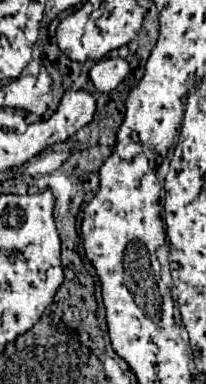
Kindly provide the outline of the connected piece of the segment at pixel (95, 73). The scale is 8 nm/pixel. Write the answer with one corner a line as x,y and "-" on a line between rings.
104,58
96,62
90,70
90,80
94,82
96,90
112,92
126,76
130,68
124,58

